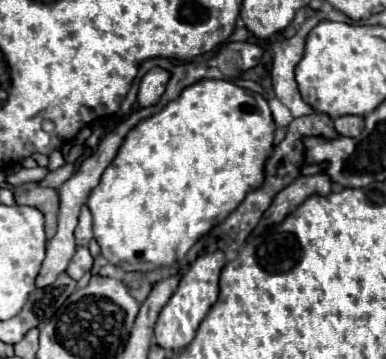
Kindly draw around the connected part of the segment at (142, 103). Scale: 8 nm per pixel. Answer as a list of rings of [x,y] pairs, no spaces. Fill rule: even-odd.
[[[152,68],[144,74],[138,90],[138,106],[148,108],[158,104],[162,94],[166,92],[166,84],[170,82],[170,70],[164,68]]]

